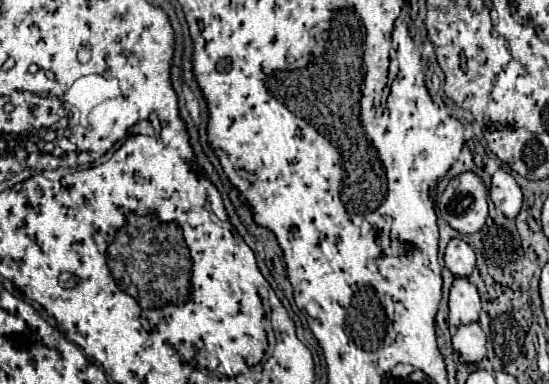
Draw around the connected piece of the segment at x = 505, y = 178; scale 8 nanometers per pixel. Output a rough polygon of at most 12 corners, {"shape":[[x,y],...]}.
{"shape":[[503,168],[493,174],[489,196],[507,218],[523,202],[517,180]]}

